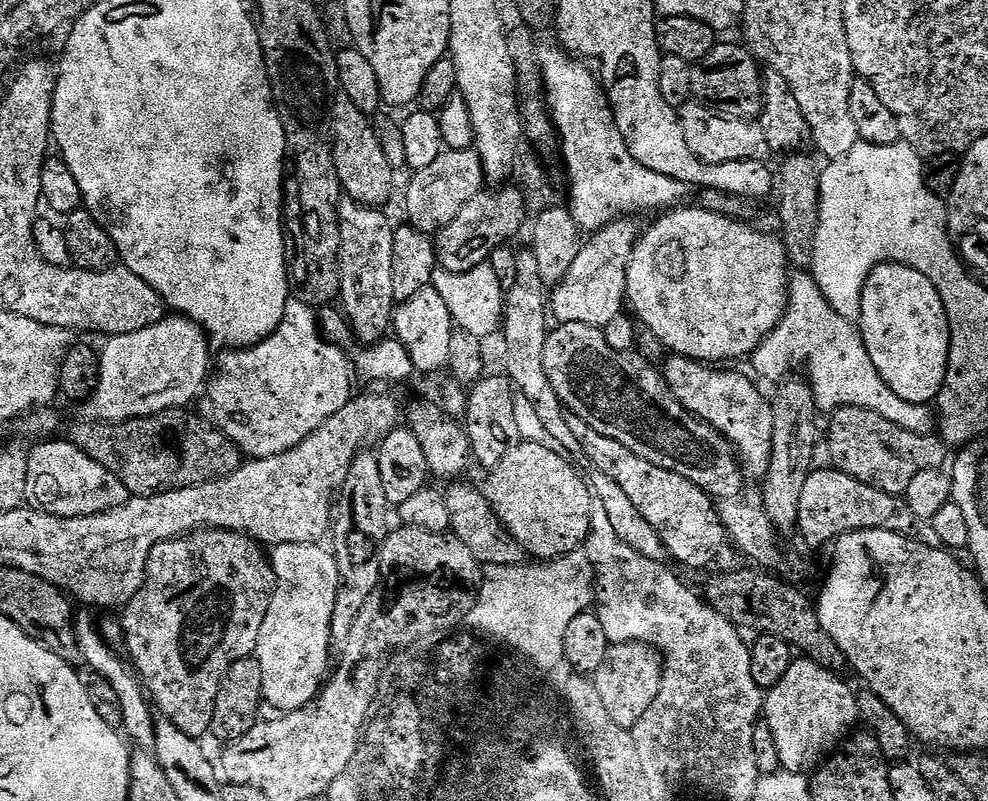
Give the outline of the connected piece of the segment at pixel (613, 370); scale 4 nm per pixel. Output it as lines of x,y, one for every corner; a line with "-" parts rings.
570,322
549,331
542,362
546,366
546,378
550,378
550,386
554,386
554,394
558,394
565,409
575,419
577,416
586,427
593,428
600,438
626,446
626,450
634,450
638,458
646,458
646,462
654,462
654,466
662,466
674,474
682,474
682,478
694,482
694,486
713,498
736,498
743,493
740,491
746,485
746,477
740,470
740,461
732,443
721,432
711,428
705,420
687,412
682,402
678,402
678,398
674,398
674,394
668,389
661,369
641,356
639,351
614,350
610,342
606,342
601,329

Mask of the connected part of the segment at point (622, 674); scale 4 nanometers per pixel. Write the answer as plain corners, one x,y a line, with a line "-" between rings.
613,644
609,647
606,659
594,674
598,694
610,713
610,718
618,722
618,726
631,730
654,706
654,698
658,698
658,690
664,677
664,662
659,652
648,644

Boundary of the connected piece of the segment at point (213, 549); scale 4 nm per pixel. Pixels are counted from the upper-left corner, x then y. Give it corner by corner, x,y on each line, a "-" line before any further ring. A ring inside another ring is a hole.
205,528
154,546
142,586
124,605
119,622
124,628
127,659
140,677
155,711
163,719
174,722
182,734
200,740
211,733
220,679
235,660
249,659
255,653
273,587
272,565
265,549
243,532

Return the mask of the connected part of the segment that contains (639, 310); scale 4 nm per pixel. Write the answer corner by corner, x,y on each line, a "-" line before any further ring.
693,206
693,208
677,207
675,210
668,210
663,213
661,220
656,220
648,229
639,233
634,254
630,258
630,266
626,274
626,286
628,287
627,303
634,313
635,319
647,331
655,334
660,339
661,344
669,353
677,356
688,356
692,360
701,362
724,362
720,360
740,360
751,357
752,351
758,347
765,338
771,334
780,324
780,319
788,312
788,298
790,287
788,288
788,255
784,249
784,241
779,235
768,232
755,232
748,224
740,224
739,219
714,214
705,208

